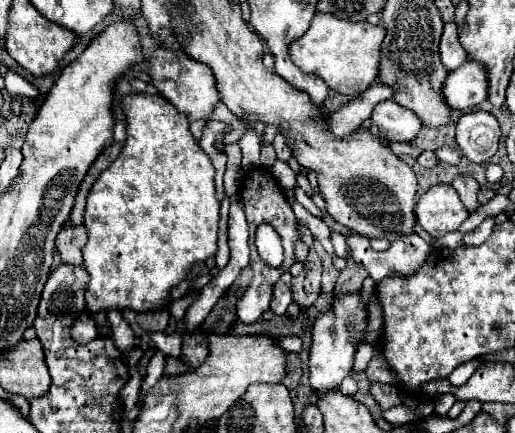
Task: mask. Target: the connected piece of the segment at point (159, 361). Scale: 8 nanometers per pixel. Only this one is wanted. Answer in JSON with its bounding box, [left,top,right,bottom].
[139,352,165,400]

